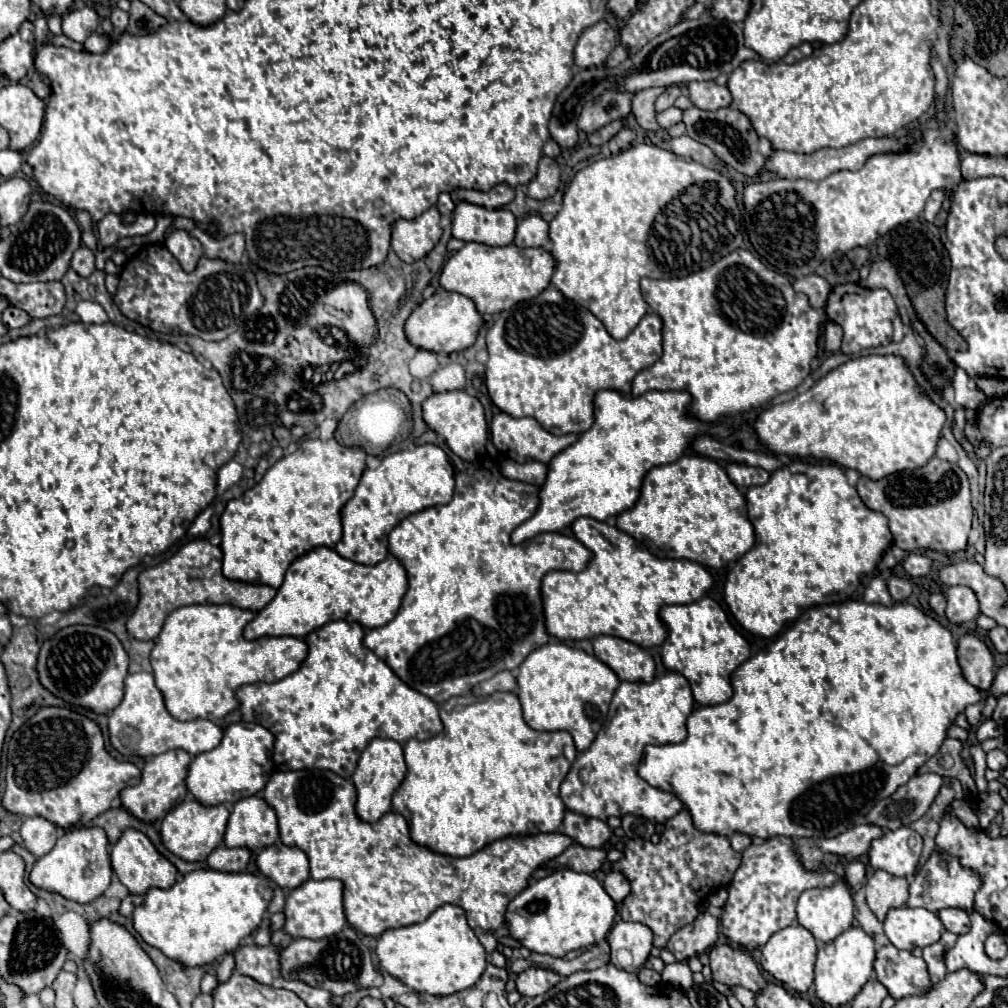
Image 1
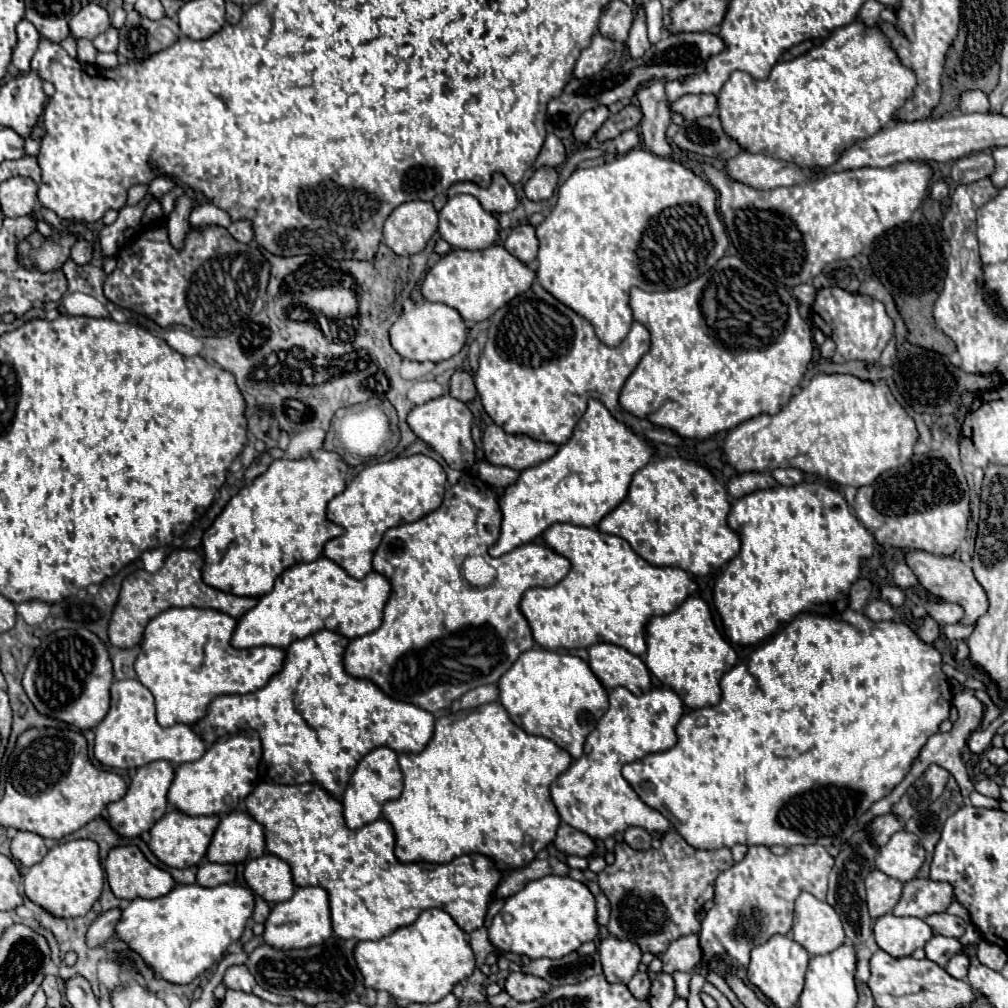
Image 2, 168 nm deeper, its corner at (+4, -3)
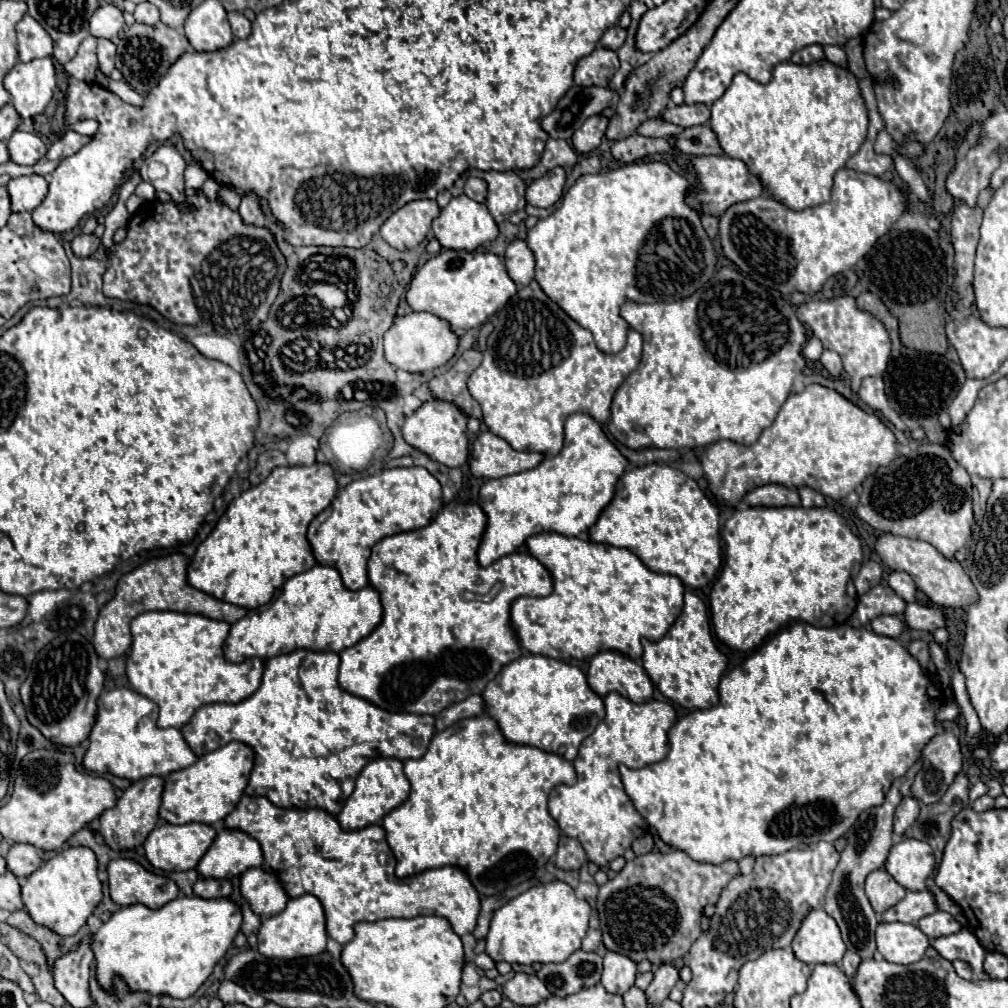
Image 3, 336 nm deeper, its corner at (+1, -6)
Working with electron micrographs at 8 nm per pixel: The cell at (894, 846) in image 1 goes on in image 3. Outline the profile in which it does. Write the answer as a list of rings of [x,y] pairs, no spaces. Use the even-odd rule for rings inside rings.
[[[906,838],[892,846],[886,870],[906,890],[926,890],[926,880],[934,872],[934,852],[926,842]]]

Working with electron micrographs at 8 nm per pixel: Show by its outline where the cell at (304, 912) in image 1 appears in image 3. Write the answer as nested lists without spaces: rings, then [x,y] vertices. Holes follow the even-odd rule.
[[[304,894],[300,898],[290,898],[280,914],[262,920],[262,926],[258,930],[258,952],[264,954],[266,958],[284,958],[284,960],[306,958],[324,952],[326,940],[328,936],[322,904],[316,896]]]

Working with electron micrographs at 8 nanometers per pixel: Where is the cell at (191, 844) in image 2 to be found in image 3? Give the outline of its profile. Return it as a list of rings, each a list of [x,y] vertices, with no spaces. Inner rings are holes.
[[[160,822],[150,836],[144,842],[144,852],[146,852],[146,860],[164,872],[174,872],[174,870],[190,870],[196,868],[196,864],[200,862],[200,858],[204,856],[204,852],[210,848],[210,844],[216,838],[216,830],[208,824],[184,824],[184,826],[174,826],[168,822]]]

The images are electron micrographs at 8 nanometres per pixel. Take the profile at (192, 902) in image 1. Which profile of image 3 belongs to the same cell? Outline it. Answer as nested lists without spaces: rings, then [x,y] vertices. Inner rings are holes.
[[[182,894],[158,910],[150,910],[142,904],[120,908],[110,916],[108,922],[104,922],[96,932],[90,934],[98,986],[108,994],[114,994],[114,978],[118,976],[126,982],[130,992],[148,992],[152,996],[168,994],[172,998],[182,998],[182,1000],[190,998],[212,974],[216,962],[232,946],[240,930],[240,922],[242,922],[240,908],[226,898],[204,900],[198,896],[188,898]]]

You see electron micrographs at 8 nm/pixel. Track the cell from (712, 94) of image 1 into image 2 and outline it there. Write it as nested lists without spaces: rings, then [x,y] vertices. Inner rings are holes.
[[[683,95],[671,105],[671,109],[681,113],[685,119],[707,117],[715,113],[717,97],[715,95]]]

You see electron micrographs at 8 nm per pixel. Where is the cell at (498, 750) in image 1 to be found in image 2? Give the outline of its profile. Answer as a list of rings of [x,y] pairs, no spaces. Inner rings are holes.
[[[485,703],[475,709],[445,713],[435,721],[435,735],[421,753],[399,753],[405,787],[399,799],[383,805],[383,817],[395,829],[395,855],[403,863],[449,863],[465,853],[483,853],[489,841],[499,845],[499,869],[525,867],[545,849],[561,823],[553,807],[549,785],[567,771],[571,755],[551,739],[525,733],[517,727],[501,703]]]

